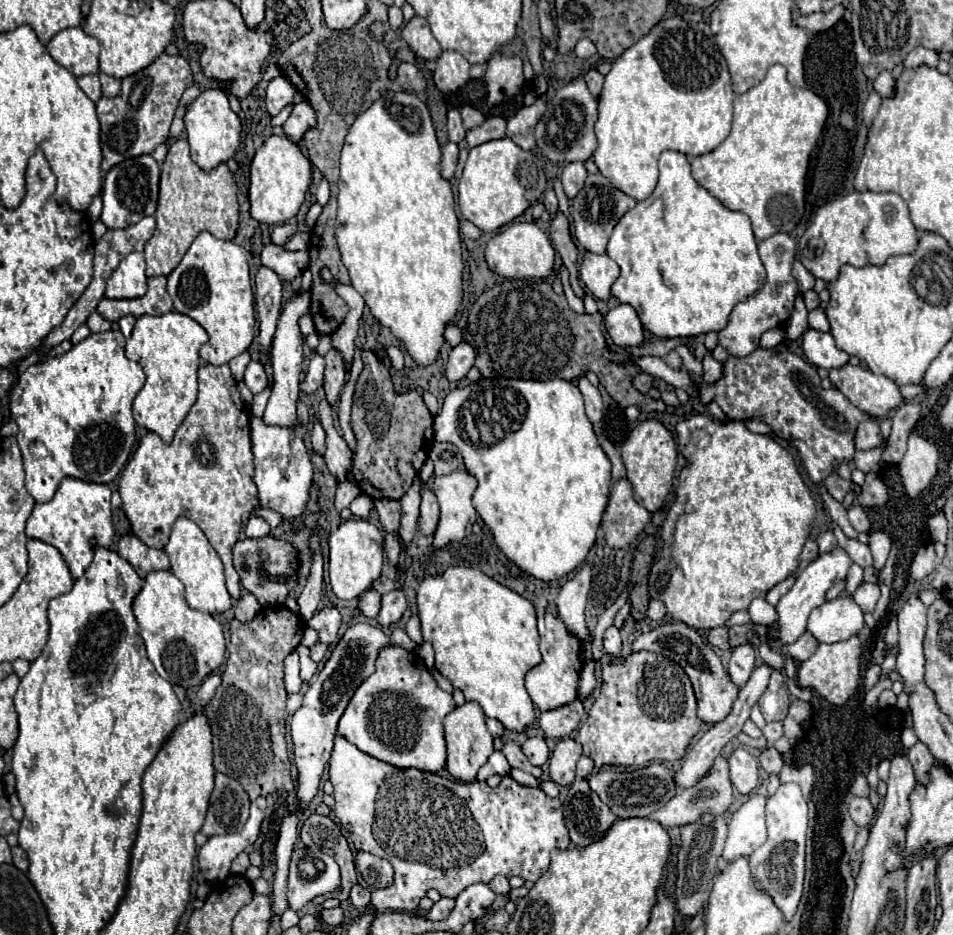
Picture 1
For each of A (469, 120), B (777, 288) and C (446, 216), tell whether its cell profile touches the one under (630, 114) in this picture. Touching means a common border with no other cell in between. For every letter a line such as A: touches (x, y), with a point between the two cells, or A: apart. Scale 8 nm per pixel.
A: apart
B: apart
C: apart

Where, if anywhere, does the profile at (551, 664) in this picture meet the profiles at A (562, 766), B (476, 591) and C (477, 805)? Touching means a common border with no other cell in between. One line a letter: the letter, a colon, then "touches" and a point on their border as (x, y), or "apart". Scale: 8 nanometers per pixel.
A: apart
B: touches (531, 668)
C: apart

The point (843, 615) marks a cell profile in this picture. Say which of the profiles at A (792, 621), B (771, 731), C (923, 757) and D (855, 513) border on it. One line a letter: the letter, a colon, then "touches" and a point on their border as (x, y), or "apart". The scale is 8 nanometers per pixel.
A: touches (811, 611)
B: apart
C: apart
D: apart

